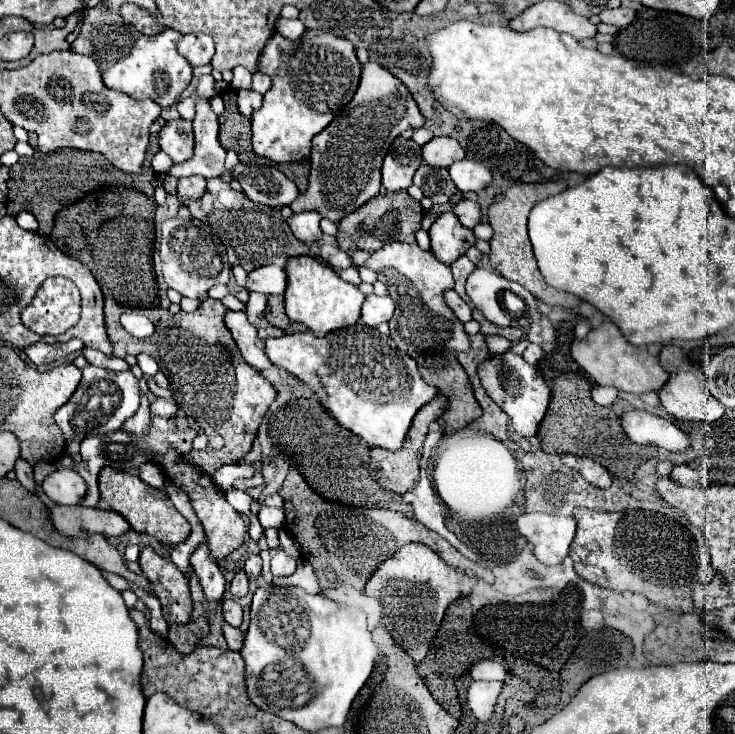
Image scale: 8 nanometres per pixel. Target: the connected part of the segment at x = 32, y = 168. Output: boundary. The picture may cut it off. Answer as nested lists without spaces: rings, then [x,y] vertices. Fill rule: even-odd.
[[[157,138],[149,140],[147,146],[147,156],[143,162],[143,168],[137,174],[129,174],[123,172],[119,168],[115,168],[105,156],[101,156],[99,152],[81,152],[81,150],[57,150],[51,154],[43,154],[37,148],[37,140],[29,140],[29,144],[35,148],[35,154],[31,158],[19,158],[19,162],[15,166],[9,168],[11,176],[7,180],[7,188],[9,188],[9,202],[7,202],[7,214],[9,216],[17,216],[19,212],[31,212],[37,220],[39,220],[39,234],[49,236],[51,228],[53,228],[53,218],[55,214],[73,204],[75,200],[79,200],[81,196],[85,196],[91,190],[97,190],[99,186],[105,184],[117,184],[117,186],[127,186],[127,188],[135,188],[139,192],[143,192],[145,196],[153,198],[153,186],[151,186],[151,178],[155,176],[153,168],[151,168],[151,158],[159,152],[157,146]]]

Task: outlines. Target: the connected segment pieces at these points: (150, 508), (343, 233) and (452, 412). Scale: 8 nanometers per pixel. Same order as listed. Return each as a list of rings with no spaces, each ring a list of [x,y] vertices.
[[[105,466],[99,474],[99,490],[101,490],[101,500],[99,500],[101,510],[119,512],[131,524],[133,530],[145,532],[163,544],[169,544],[169,546],[181,544],[191,532],[189,522],[175,510],[169,496],[163,494],[161,490],[155,490],[153,486],[145,484],[141,478],[137,478],[133,474]]]
[[[407,190],[387,192],[385,196],[375,196],[355,212],[343,216],[337,224],[337,244],[345,252],[353,250],[369,250],[375,252],[385,244],[399,240],[399,242],[415,242],[415,232],[421,228],[423,208],[417,200],[413,200]]]
[[[427,352],[427,354],[421,354],[417,358],[417,366],[419,366],[421,378],[427,384],[435,386],[441,394],[445,394],[449,398],[449,408],[437,420],[443,434],[451,434],[451,432],[455,432],[459,428],[465,428],[467,424],[471,424],[475,418],[481,416],[481,406],[477,404],[477,400],[473,396],[473,388],[471,388],[471,382],[467,378],[467,372],[457,362],[453,352]]]

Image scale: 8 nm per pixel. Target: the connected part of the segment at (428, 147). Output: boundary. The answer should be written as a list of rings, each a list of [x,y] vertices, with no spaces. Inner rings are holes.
[[[435,136],[435,138],[431,138],[431,142],[427,142],[421,148],[421,154],[423,154],[423,160],[427,164],[435,164],[435,166],[441,166],[441,168],[443,166],[449,168],[453,162],[465,158],[463,148],[451,136]]]

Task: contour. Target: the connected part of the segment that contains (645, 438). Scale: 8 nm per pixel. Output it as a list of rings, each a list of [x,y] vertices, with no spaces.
[[[631,410],[623,416],[623,430],[635,444],[653,444],[667,452],[685,452],[693,440],[679,430],[671,420],[663,420],[657,414],[645,410]]]

